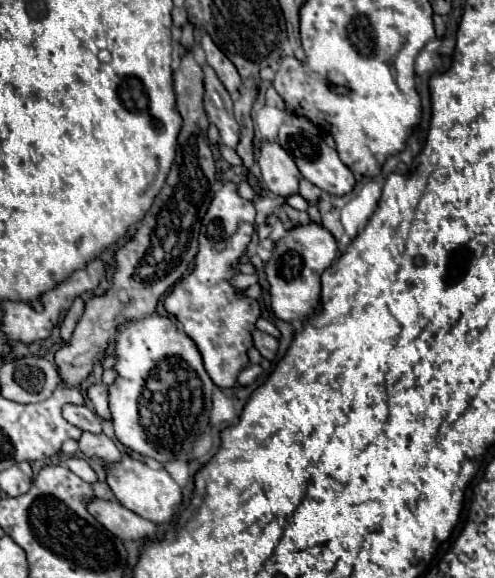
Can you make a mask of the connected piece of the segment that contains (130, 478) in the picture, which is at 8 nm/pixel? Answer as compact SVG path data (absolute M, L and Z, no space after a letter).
M125 453L121 461L105 463L105 473L107 473L107 485L111 487L115 499L133 513L153 523L167 523L173 517L173 507L181 503L181 487L163 467L153 469L147 463L131 457L129 453Z

